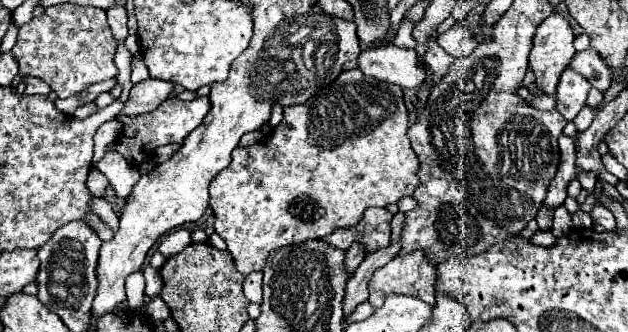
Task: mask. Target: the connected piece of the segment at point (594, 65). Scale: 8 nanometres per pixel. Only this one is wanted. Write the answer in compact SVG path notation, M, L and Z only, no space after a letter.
M588 47L586 51L582 53L576 53L572 57L572 63L570 63L578 73L582 73L592 87L600 89L600 91L606 91L610 87L610 81L612 81L612 73L610 73L610 67L606 65L606 61L602 61L602 57L598 57L598 51Z

